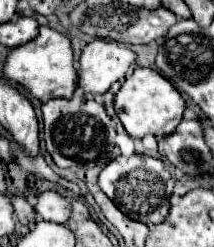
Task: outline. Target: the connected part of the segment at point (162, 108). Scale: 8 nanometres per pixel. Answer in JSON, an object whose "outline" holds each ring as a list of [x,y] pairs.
{"outline":[[[137,67],[121,85],[121,89],[115,95],[115,113],[121,119],[125,131],[131,137],[143,139],[145,135],[165,137],[169,135],[181,121],[181,115],[185,111],[185,99],[179,95],[179,91],[155,69],[141,69]]]}

